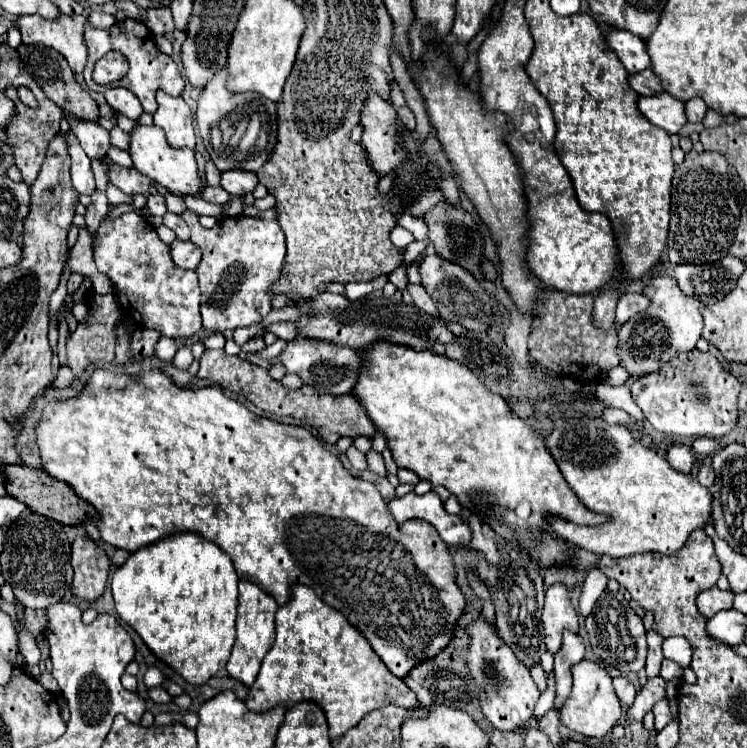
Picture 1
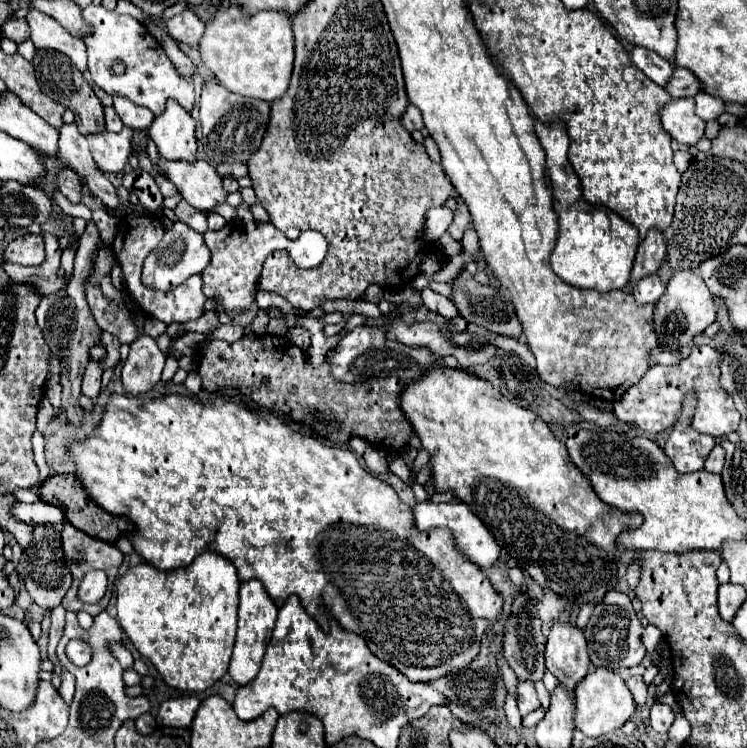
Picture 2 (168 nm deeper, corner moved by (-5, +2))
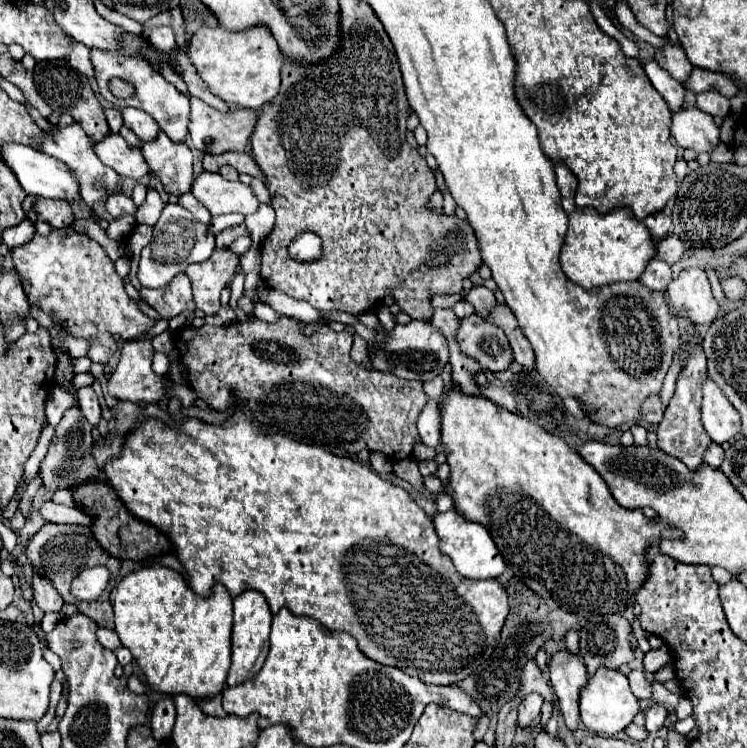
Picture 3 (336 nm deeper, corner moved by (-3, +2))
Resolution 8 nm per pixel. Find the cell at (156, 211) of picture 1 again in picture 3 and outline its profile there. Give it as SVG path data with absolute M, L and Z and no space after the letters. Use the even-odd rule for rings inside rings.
M159 132L157 140L143 144L141 150L151 172L159 177L167 194L181 196L189 192L193 178L193 156L185 144L175 144Z

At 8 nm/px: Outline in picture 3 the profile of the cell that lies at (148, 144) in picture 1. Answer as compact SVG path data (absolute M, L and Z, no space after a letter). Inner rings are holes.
M201 172L193 182L191 192L203 206L209 208L213 216L231 212L247 216L259 208L259 200L255 198L249 184L243 184L239 180L229 182L221 174Z

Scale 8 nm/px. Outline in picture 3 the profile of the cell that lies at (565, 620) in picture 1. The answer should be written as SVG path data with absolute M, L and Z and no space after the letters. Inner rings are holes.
M567 650L557 652L549 662L549 682L559 698L561 714L569 732L579 728L579 694L587 684L587 670L581 656Z

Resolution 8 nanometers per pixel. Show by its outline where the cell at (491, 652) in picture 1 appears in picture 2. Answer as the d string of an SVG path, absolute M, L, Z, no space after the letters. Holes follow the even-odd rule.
M519 682L516 692L517 707L521 716L527 716L529 712L533 712L539 706L537 692L535 692L535 686L531 682Z

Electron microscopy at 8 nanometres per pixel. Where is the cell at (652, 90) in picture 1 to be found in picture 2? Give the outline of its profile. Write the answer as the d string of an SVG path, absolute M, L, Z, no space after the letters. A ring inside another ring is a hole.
M675 68L673 70L673 78L667 82L665 90L671 98L677 98L677 96L695 96L699 92L699 82L697 78L689 72L689 70L683 70L683 68Z

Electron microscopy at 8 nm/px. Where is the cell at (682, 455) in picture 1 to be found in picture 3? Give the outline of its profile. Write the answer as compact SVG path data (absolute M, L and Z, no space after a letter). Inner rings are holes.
M691 324L691 340L689 344L693 346L689 352L689 358L685 360L685 366L677 378L677 386L675 386L675 394L665 410L663 420L659 422L657 428L657 442L659 448L673 456L679 458L683 464L687 464L689 470L697 470L697 466L703 462L703 452L707 450L707 446L711 444L711 438L707 436L703 424L701 424L701 386L707 380L707 358L705 352L701 348L701 334L699 334L699 326Z

